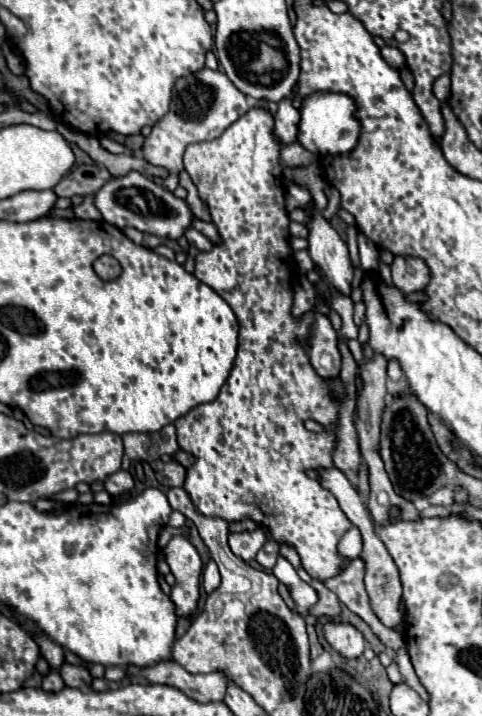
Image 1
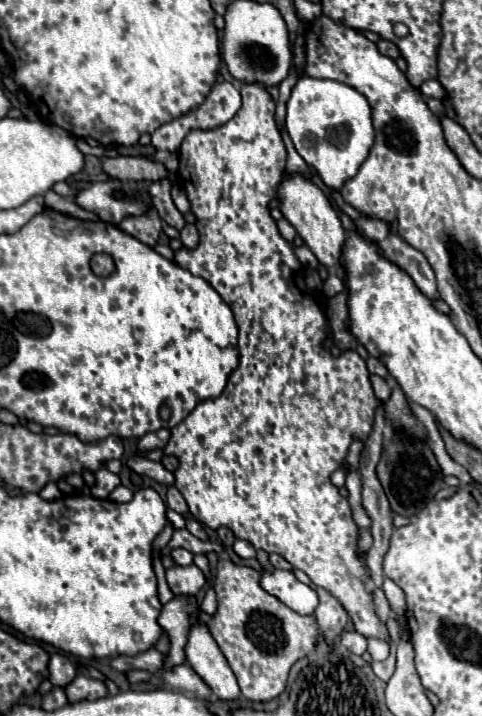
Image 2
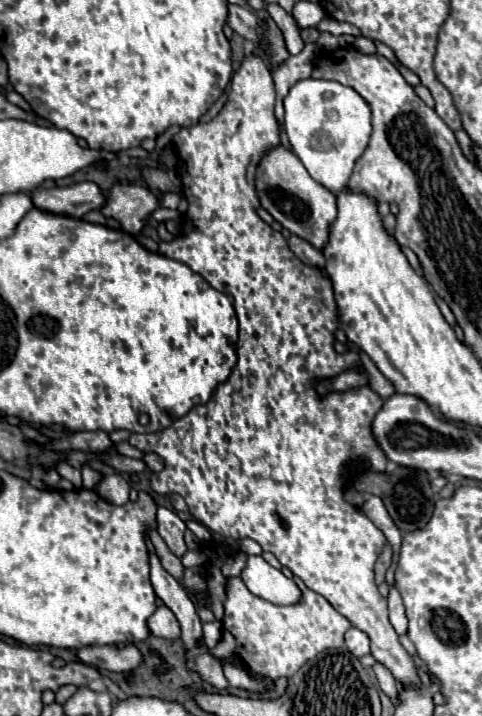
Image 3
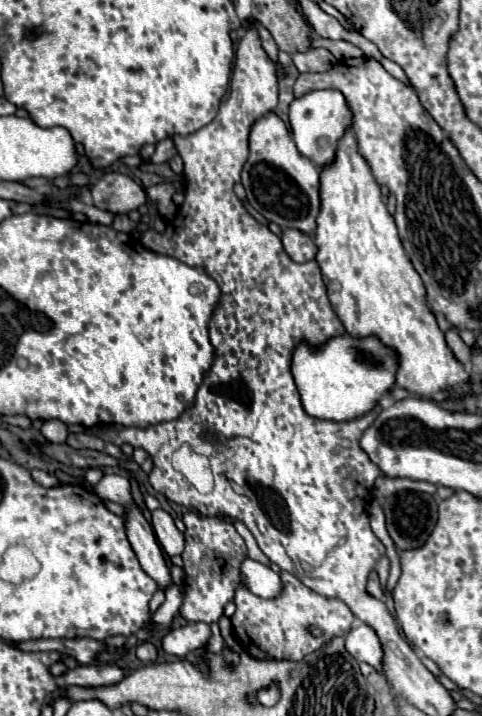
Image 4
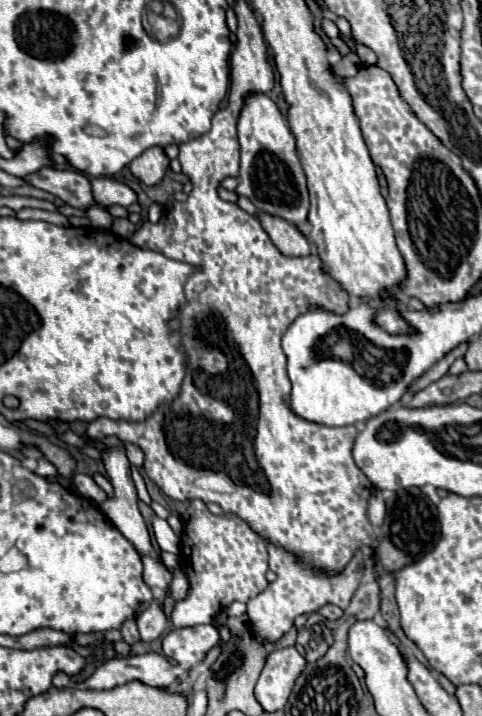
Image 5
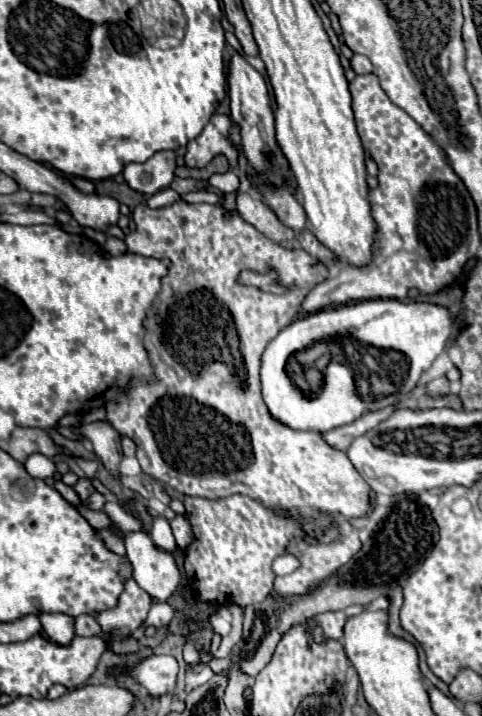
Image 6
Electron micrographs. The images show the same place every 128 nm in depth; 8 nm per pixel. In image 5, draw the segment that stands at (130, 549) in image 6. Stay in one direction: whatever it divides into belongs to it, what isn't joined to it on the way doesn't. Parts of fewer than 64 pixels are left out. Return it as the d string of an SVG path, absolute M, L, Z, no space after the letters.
M142 554L140 558L142 558L142 564L144 564L146 586L152 588L152 590L166 592L170 588L170 582L172 582L172 572L154 554Z

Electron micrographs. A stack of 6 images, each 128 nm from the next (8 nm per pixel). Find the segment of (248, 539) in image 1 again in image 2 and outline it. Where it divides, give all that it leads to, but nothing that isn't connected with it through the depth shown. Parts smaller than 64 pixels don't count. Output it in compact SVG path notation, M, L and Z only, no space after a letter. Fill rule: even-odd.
M186 528L175 530L167 547L161 552L162 555L170 554L174 548L182 547L195 554L204 554L209 552L223 552L221 542L202 541L193 536ZM236 540L232 548L234 548L234 552L236 552L240 558L256 558L254 546L252 546L250 542L246 542L246 540Z

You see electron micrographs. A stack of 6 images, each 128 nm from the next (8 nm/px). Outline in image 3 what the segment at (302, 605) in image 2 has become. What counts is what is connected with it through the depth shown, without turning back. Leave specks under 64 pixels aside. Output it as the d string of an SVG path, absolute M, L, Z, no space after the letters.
M248 556L240 578L252 594L272 604L294 604L300 598L298 586L280 570L272 568L262 556Z

